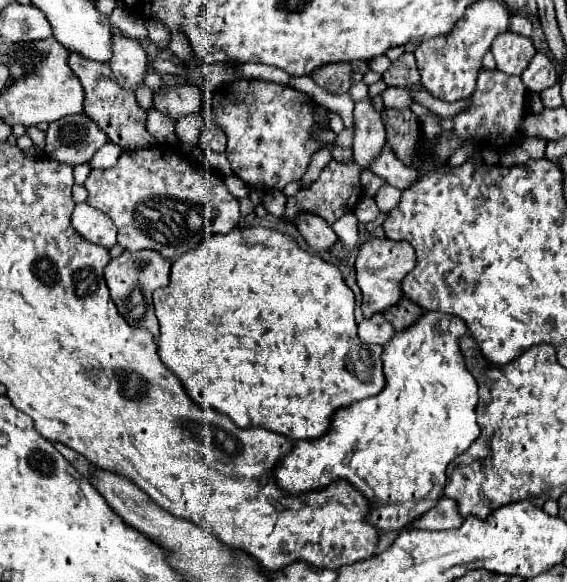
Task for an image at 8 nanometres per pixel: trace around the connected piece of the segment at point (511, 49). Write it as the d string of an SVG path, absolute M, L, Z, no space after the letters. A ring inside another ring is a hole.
M504 32L492 42L492 54L500 72L520 76L536 54L532 40L514 32Z

